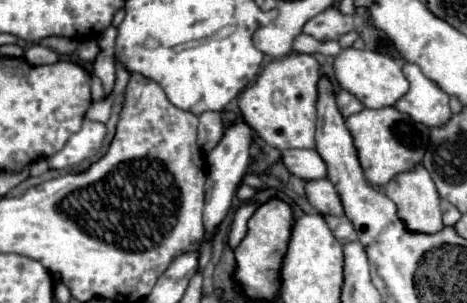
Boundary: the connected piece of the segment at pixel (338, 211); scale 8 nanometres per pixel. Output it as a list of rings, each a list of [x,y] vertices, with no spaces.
[[[328,178],[322,180],[308,180],[306,182],[306,198],[308,202],[322,214],[322,216],[342,216],[342,202],[336,194],[334,184],[330,184]]]

